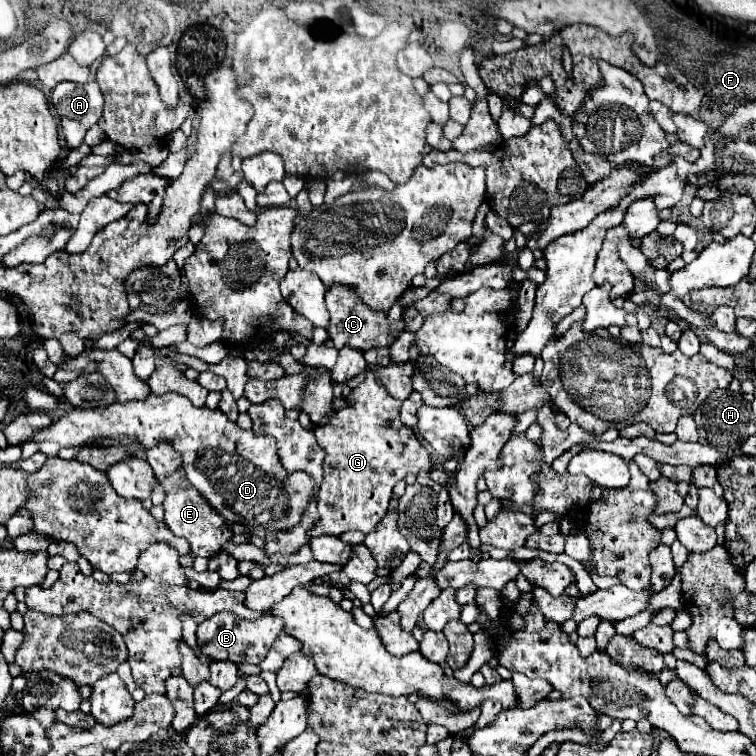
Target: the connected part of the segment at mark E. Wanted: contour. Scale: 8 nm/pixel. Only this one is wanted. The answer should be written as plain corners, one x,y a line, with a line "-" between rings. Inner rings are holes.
160,441
154,449
146,451
146,461
154,469
158,483
166,491
166,499
164,499
164,523
166,523
166,527
176,537
184,537
188,541
192,555
198,555
198,557
216,555
222,549
222,545
232,539
234,533
232,533
230,525
226,525
224,519
210,507
206,497
202,493
198,493
198,489
194,489
194,485
186,479
180,453
174,451
170,441

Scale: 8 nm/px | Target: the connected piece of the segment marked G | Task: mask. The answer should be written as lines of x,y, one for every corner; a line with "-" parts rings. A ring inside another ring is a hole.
366,369
366,379
350,391
346,397
346,407
332,413
332,417
314,429
314,435
318,439
318,445
324,449
324,483
318,493
318,513
320,521
314,525
314,533
310,537
318,535
342,535
346,531
362,531
364,535
374,531
378,521
386,515
392,489
398,481
402,481
406,475
418,475
420,471
430,471
430,455
416,439
414,431
400,421
400,401
394,401
390,393
386,393
386,387
380,383
378,373
372,369

